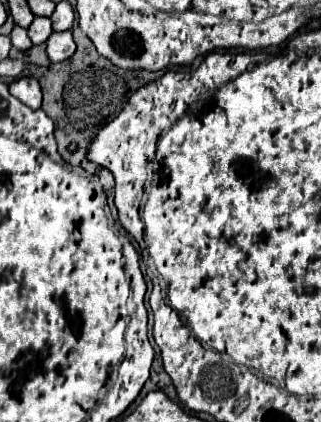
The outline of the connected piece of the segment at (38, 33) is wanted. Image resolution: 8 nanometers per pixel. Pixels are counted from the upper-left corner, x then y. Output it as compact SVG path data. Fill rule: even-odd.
M36 17L32 21L32 25L28 27L28 35L32 39L34 45L42 45L46 43L46 39L52 35L52 21L48 17Z

